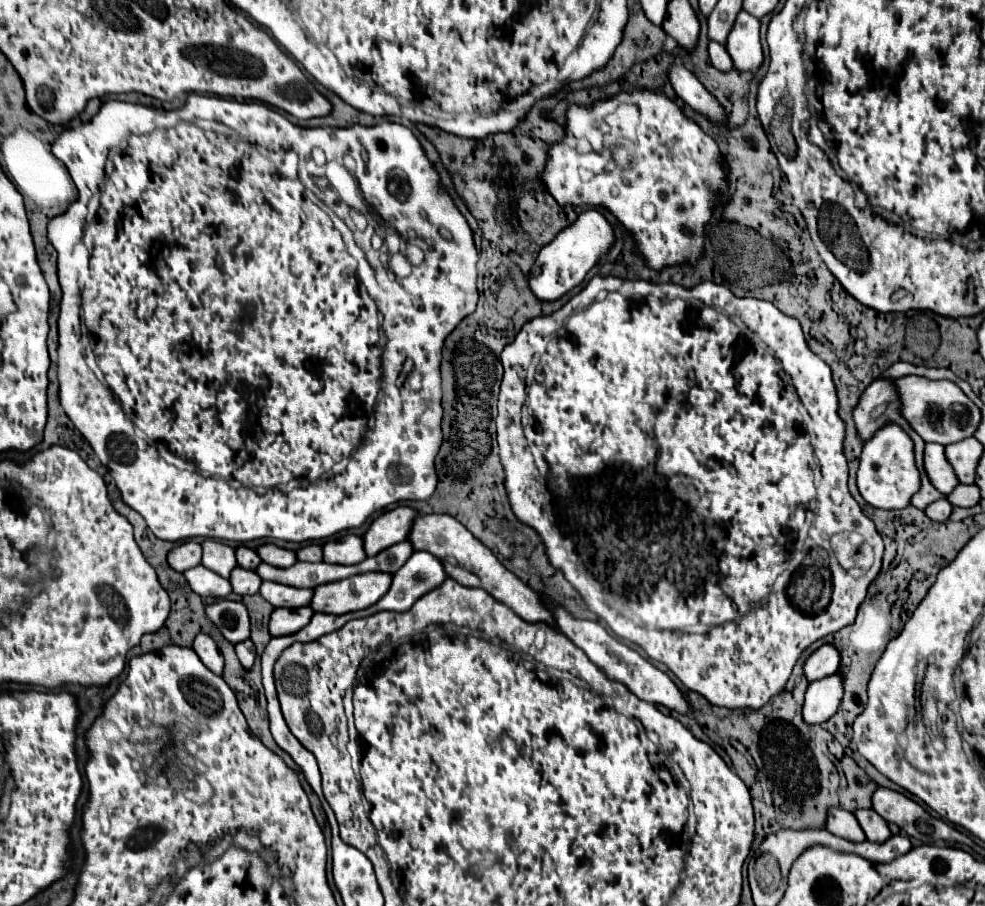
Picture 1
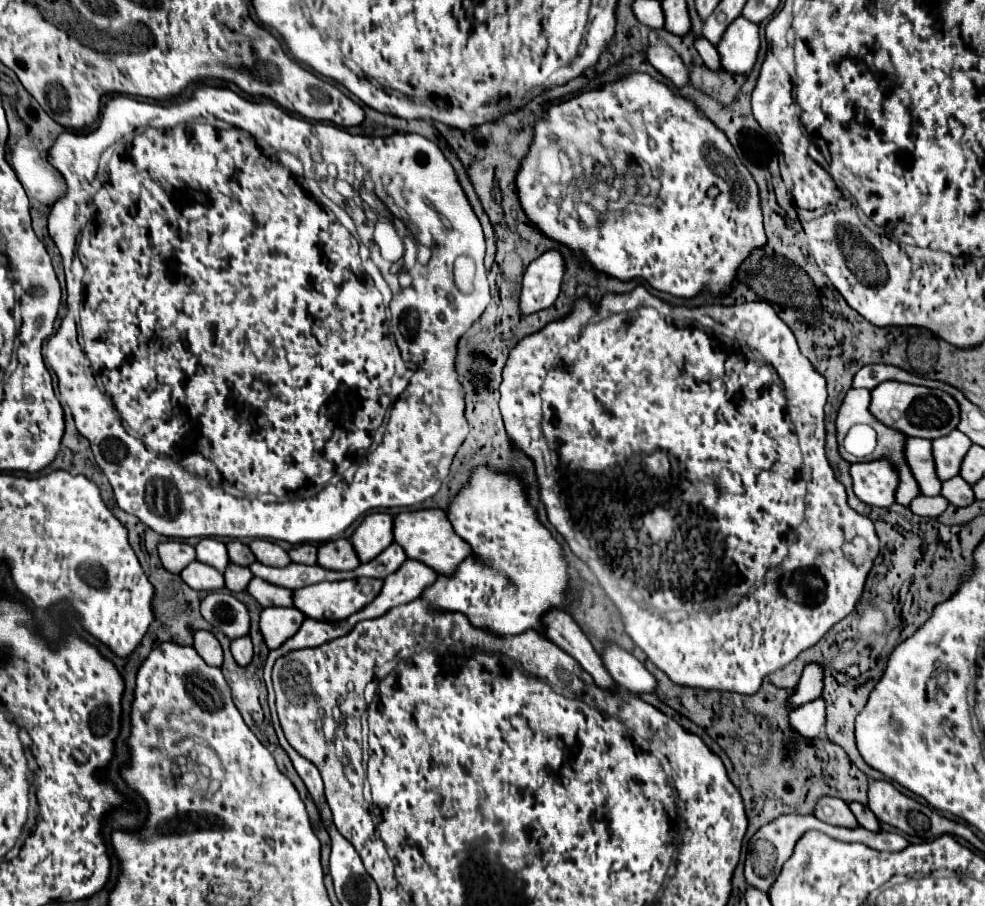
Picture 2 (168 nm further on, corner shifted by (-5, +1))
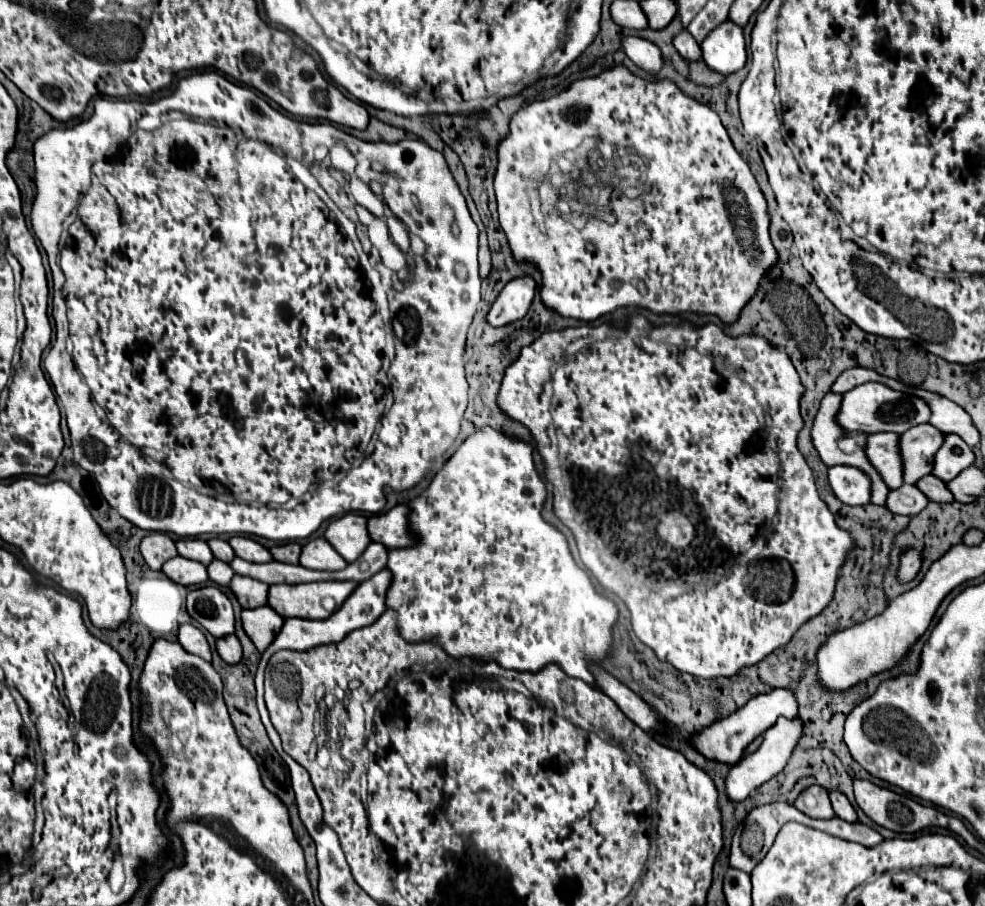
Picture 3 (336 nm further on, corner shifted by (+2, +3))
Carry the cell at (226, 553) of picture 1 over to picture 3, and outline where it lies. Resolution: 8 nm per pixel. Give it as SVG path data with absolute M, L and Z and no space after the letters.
M179 539L175 547L181 557L199 561L203 565L209 565L209 561L213 561L213 553L209 553L209 545L201 539Z

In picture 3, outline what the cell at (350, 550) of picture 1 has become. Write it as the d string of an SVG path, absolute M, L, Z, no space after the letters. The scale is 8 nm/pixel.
M313 539L301 549L299 563L307 569L317 569L317 571L339 571L345 569L345 559L323 539Z

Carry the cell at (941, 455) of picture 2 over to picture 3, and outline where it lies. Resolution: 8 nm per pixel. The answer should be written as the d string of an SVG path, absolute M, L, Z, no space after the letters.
M929 423L915 425L899 439L899 453L903 463L903 481L915 485L923 475L931 473L933 453L941 447L943 433Z

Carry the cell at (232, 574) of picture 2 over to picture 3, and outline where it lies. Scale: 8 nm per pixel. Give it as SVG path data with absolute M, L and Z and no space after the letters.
M213 559L213 561L209 563L207 573L209 573L209 579L211 579L213 583L217 583L217 585L229 585L231 577L235 575L235 573L229 569L227 563L217 561L217 559Z

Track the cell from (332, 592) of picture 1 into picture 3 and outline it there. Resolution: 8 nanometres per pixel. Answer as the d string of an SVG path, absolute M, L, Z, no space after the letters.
M325 581L325 583L301 583L301 585L269 585L267 605L275 609L283 619L327 619L331 613L321 607L323 597L333 597L337 607L353 593L357 583L349 581Z

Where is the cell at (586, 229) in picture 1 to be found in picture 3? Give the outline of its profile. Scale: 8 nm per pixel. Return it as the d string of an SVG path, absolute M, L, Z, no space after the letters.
M519 277L509 281L493 301L487 313L487 323L493 327L503 327L507 323L521 319L529 311L533 295L535 281L531 277Z

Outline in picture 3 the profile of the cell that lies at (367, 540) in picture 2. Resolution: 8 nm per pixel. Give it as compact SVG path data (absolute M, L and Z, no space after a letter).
M343 515L331 521L323 537L347 563L353 563L365 551L365 545L369 545L365 517L361 515Z

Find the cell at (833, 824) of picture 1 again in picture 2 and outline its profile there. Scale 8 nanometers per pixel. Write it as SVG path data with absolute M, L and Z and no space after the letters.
M824 797L820 799L820 803L816 805L816 813L814 813L820 821L828 823L828 825L840 825L840 827L848 827L848 829L856 829L858 821L852 815L848 803L844 803L842 799L836 797Z

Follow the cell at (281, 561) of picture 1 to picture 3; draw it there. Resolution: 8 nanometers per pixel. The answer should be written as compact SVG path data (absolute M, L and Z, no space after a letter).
M241 535L231 537L231 539L229 539L229 545L233 547L235 555L241 557L241 559L245 559L245 561L265 563L265 561L271 561L271 559L273 559L271 553L269 553L263 545L259 545L257 541L253 541L253 539L249 539L249 537L241 537Z

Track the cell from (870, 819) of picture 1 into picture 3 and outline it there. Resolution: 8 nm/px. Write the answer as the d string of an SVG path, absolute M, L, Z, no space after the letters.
M829 791L829 799L831 799L831 807L837 817L841 817L843 821L857 821L857 813L853 805L841 791Z

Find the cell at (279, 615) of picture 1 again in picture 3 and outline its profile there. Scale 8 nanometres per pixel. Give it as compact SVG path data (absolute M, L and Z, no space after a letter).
M265 605L265 607L241 611L241 623L243 623L243 629L249 635L249 639L263 653L267 649L267 645L271 645L271 641L279 633L283 619Z

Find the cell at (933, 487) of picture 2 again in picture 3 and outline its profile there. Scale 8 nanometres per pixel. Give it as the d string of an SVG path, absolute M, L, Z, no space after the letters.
M875 433L867 437L865 455L877 469L889 489L903 485L901 481L901 457L897 457L897 437L893 433Z

